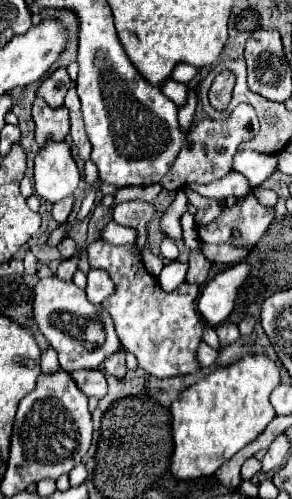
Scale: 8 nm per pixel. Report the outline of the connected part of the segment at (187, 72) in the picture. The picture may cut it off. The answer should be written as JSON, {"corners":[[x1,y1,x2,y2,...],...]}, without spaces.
{"corners":[[178,64,178,66,174,68,174,72,172,72,172,80,186,84,186,82,190,82,190,80,196,76,196,72,198,72,198,68,194,68,194,66]]}

